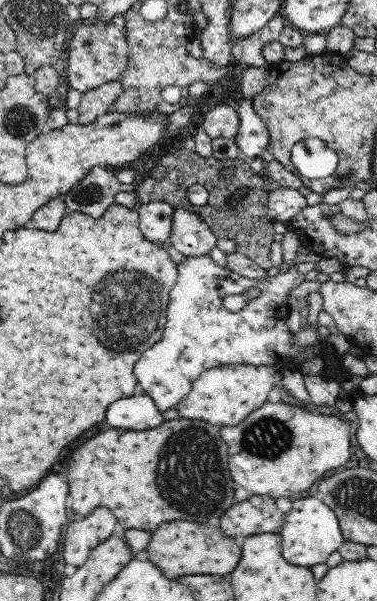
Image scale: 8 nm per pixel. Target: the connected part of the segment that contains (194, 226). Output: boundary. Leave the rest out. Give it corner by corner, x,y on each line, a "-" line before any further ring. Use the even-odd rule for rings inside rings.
185,205
174,209
171,217
169,245
187,257
207,254
215,244
217,235
200,213

